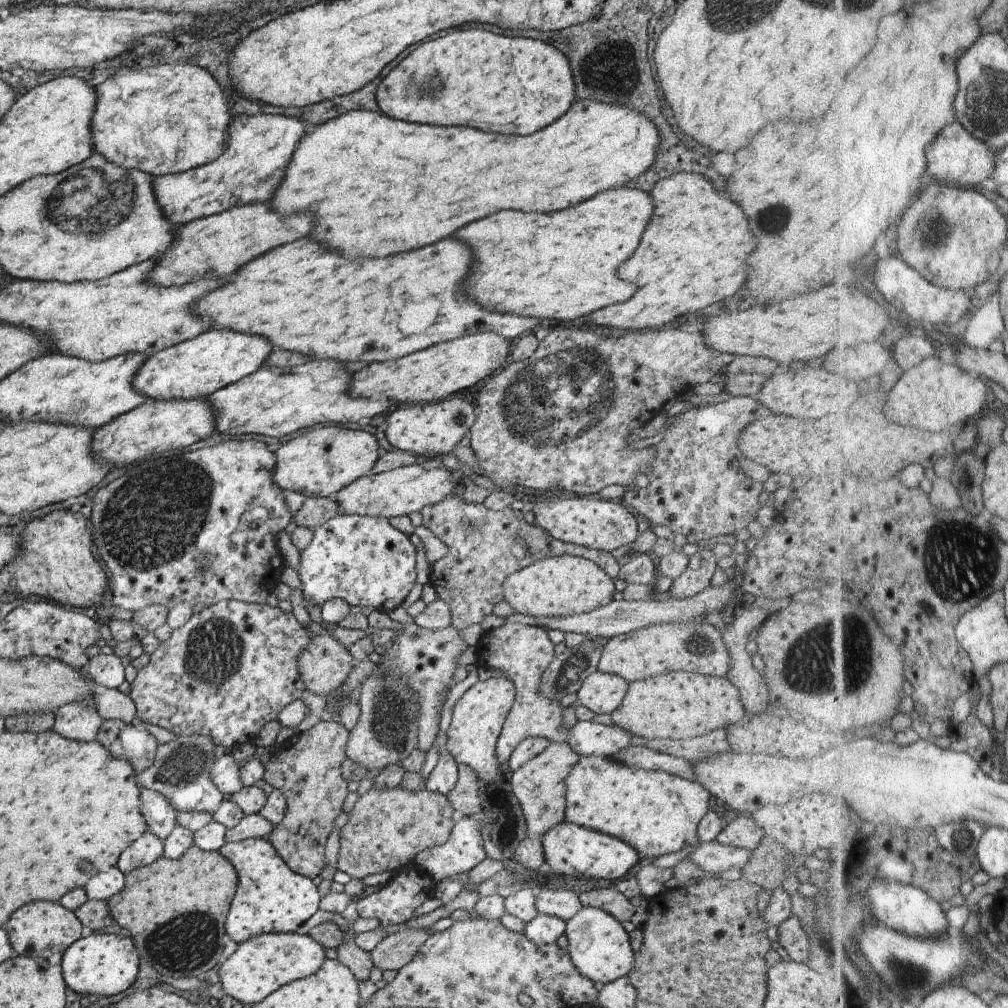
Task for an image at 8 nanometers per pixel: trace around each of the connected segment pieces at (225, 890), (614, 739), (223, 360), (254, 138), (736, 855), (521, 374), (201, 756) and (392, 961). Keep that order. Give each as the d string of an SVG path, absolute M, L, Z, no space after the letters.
M191 844L179 858L161 856L151 864L125 873L123 888L106 900L108 913L121 928L130 930L138 956L149 962L155 972L174 978L201 978L223 961L221 950L228 940L223 925L236 880L234 868L219 851L204 851Z
M577 721L566 733L566 743L580 757L612 757L630 745L629 734L618 726Z
M209 328L193 338L148 356L131 377L131 386L145 399L203 399L212 392L254 373L273 352L266 339L257 335L216 331Z
M263 113L234 116L226 128L222 151L211 162L180 173L152 177L151 188L158 208L171 225L178 226L234 206L269 201L303 132L305 122L300 118Z
M717 841L698 842L695 848L686 856L699 870L713 876L715 872L725 869L742 868L754 854L747 851L722 845Z
M560 324L550 326L547 335L538 342L535 352L529 358L522 361L512 361L507 364L501 372L493 374L481 386L477 397L473 400L474 409L477 411L474 424L470 426L471 454L475 456L475 462L486 472L486 477L493 483L495 488L500 486L525 486L527 492L538 491L541 494L548 494L551 489L561 488L566 495L589 495L598 493L601 488L609 484L618 484L624 488L632 486L631 482L635 475L643 473L651 468L650 460L654 457L652 447L645 447L641 450L630 450L625 448L625 443L630 442L625 436L635 427L643 427L651 418L656 416L661 407L668 401L677 399L686 390L691 390L696 384L712 381L718 376L721 370L733 360L732 354L722 353L708 347L700 329L695 330L695 324L691 330L687 328L663 328L647 329L642 331L627 332L619 338L603 338L596 331L587 327L565 328Z
M180 735L172 742L157 745L151 766L137 775L141 787L161 793L177 813L203 811L213 814L223 798L208 778L214 748L215 745L203 735Z
M402 927L382 938L369 952L374 967L399 970L433 933L430 929Z

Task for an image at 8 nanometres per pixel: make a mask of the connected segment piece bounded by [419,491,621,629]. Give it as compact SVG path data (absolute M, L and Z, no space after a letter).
M460 491L450 493L433 505L423 506L419 513L421 525L447 546L448 552L442 559L428 564L430 572L427 582L433 587L436 598L446 602L450 624L456 629L479 624L481 618L492 614L493 606L504 598L502 584L507 576L539 559L563 555L583 557L594 562L612 579L617 578L621 565L610 551L562 543L535 524L527 523L521 511L509 506L494 511L482 502L468 503L461 498Z

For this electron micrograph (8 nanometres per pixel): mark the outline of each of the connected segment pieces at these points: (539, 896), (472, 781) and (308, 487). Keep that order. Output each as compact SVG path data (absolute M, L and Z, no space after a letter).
M546 885L536 889L534 905L539 915L549 915L564 921L582 907L578 895L561 885Z
M458 765L458 777L453 788L445 794L453 808L455 817L477 816L481 810L478 801L478 778L470 766Z
M338 425L316 427L285 442L273 453L272 481L281 490L300 492L304 497L331 497L341 487L366 475L379 458L381 450L371 431Z

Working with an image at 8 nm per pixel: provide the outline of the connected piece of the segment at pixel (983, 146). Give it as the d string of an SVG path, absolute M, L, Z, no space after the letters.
M962 122L947 125L927 151L928 172L941 184L952 187L976 188L985 178L991 178L994 166L998 164L998 152L984 140L975 136Z

